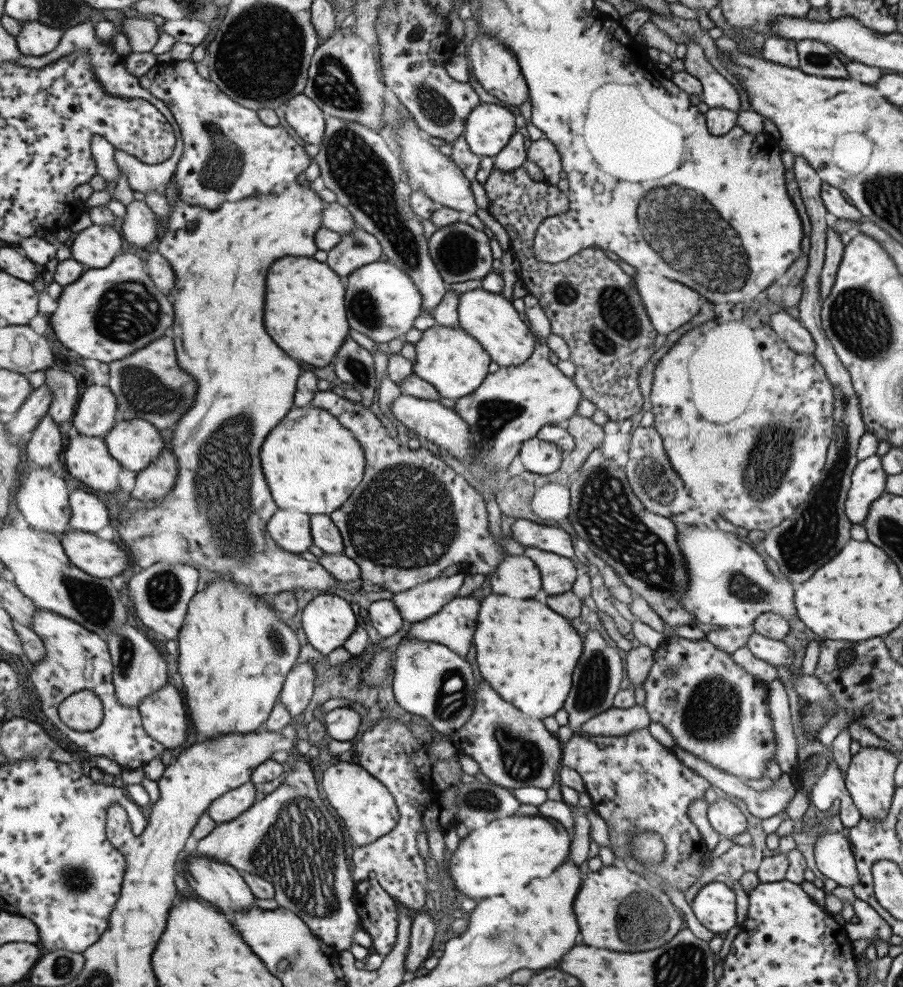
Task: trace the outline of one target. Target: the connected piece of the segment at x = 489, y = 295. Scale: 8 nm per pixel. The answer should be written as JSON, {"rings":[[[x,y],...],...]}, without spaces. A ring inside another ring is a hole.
{"rings":[[[472,289],[459,293],[457,318],[458,326],[474,338],[490,356],[490,360],[498,366],[517,366],[525,362],[534,351],[535,335],[529,325],[519,318],[511,301],[502,297],[501,294],[483,289]]]}

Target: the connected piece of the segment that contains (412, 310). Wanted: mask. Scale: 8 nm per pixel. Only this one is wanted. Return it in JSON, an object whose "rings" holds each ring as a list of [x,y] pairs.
{"rings":[[[375,261],[356,268],[343,281],[345,318],[351,332],[359,332],[375,343],[403,338],[420,312],[421,295],[413,283],[389,261]]]}

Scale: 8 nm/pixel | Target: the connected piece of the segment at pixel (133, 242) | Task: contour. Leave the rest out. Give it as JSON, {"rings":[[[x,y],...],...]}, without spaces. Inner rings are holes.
{"rings":[[[133,200],[125,207],[122,217],[120,224],[122,239],[133,248],[144,248],[155,238],[156,215],[143,202]]]}

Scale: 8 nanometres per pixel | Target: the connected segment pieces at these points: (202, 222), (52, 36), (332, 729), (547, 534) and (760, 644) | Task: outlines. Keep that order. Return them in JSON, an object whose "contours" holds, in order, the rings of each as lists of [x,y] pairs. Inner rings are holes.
{"contours":[[[[298,184],[289,192],[275,192],[275,194],[262,194],[261,196],[250,196],[249,198],[241,198],[241,200],[225,201],[215,210],[207,210],[201,206],[190,206],[181,201],[173,201],[173,210],[167,219],[167,231],[161,236],[158,243],[158,253],[173,268],[174,283],[172,289],[168,292],[167,297],[173,307],[173,344],[175,344],[176,363],[179,368],[184,370],[189,376],[195,378],[196,391],[194,392],[193,404],[189,408],[189,412],[185,412],[179,422],[171,429],[171,453],[177,463],[177,480],[173,484],[173,488],[160,501],[153,502],[151,508],[137,508],[137,512],[131,512],[127,520],[123,520],[123,524],[117,526],[116,534],[119,534],[119,540],[125,544],[129,559],[132,566],[129,568],[126,576],[135,574],[141,569],[151,566],[153,563],[167,564],[188,564],[193,568],[201,566],[207,570],[213,570],[218,574],[229,576],[229,580],[237,584],[247,586],[252,594],[257,596],[272,596],[280,592],[314,592],[314,590],[328,590],[328,588],[340,588],[347,592],[354,593],[361,588],[361,579],[349,582],[341,582],[333,578],[327,570],[325,570],[318,562],[307,561],[299,558],[298,555],[282,550],[271,540],[266,531],[266,524],[269,517],[277,510],[273,499],[271,498],[269,488],[263,473],[261,473],[261,465],[259,465],[259,448],[261,442],[265,440],[265,436],[273,430],[273,427],[279,424],[279,420],[289,412],[293,407],[293,397],[296,387],[296,380],[301,372],[301,363],[295,359],[289,358],[281,350],[275,346],[275,342],[267,336],[267,332],[263,330],[263,320],[261,320],[261,308],[263,308],[263,292],[265,292],[265,272],[269,268],[269,264],[275,258],[281,256],[304,256],[311,257],[318,249],[315,246],[313,237],[314,232],[322,226],[321,217],[322,209],[325,204],[320,200],[315,191],[308,184]]],[[[23,22],[16,44],[20,51],[31,57],[41,57],[51,52],[60,41],[62,31],[41,24],[40,22]]],[[[336,707],[326,712],[323,716],[325,736],[338,741],[351,741],[359,732],[359,714],[349,707]]],[[[515,519],[510,525],[511,538],[521,547],[534,547],[565,558],[574,556],[571,538],[563,529]]],[[[755,631],[747,637],[744,646],[749,649],[749,652],[755,658],[773,665],[788,669],[791,662],[793,662],[793,651],[783,641],[767,638]]]]}

